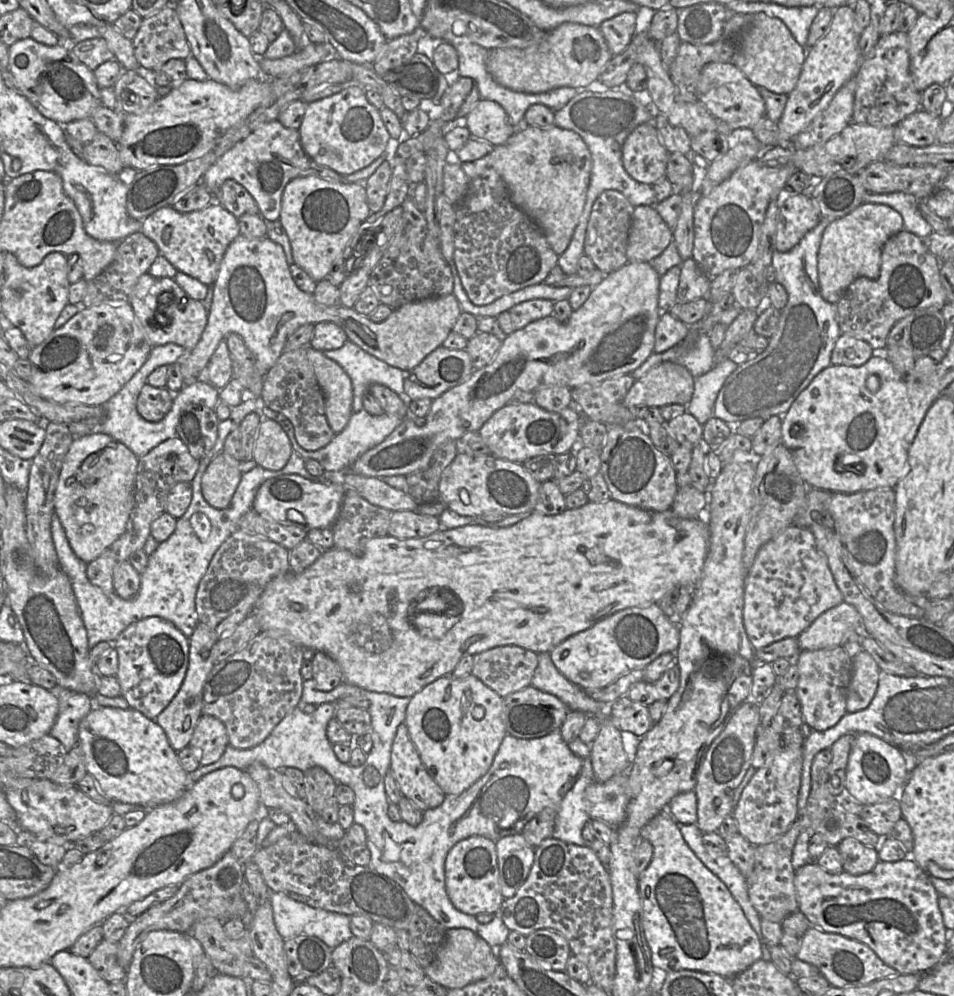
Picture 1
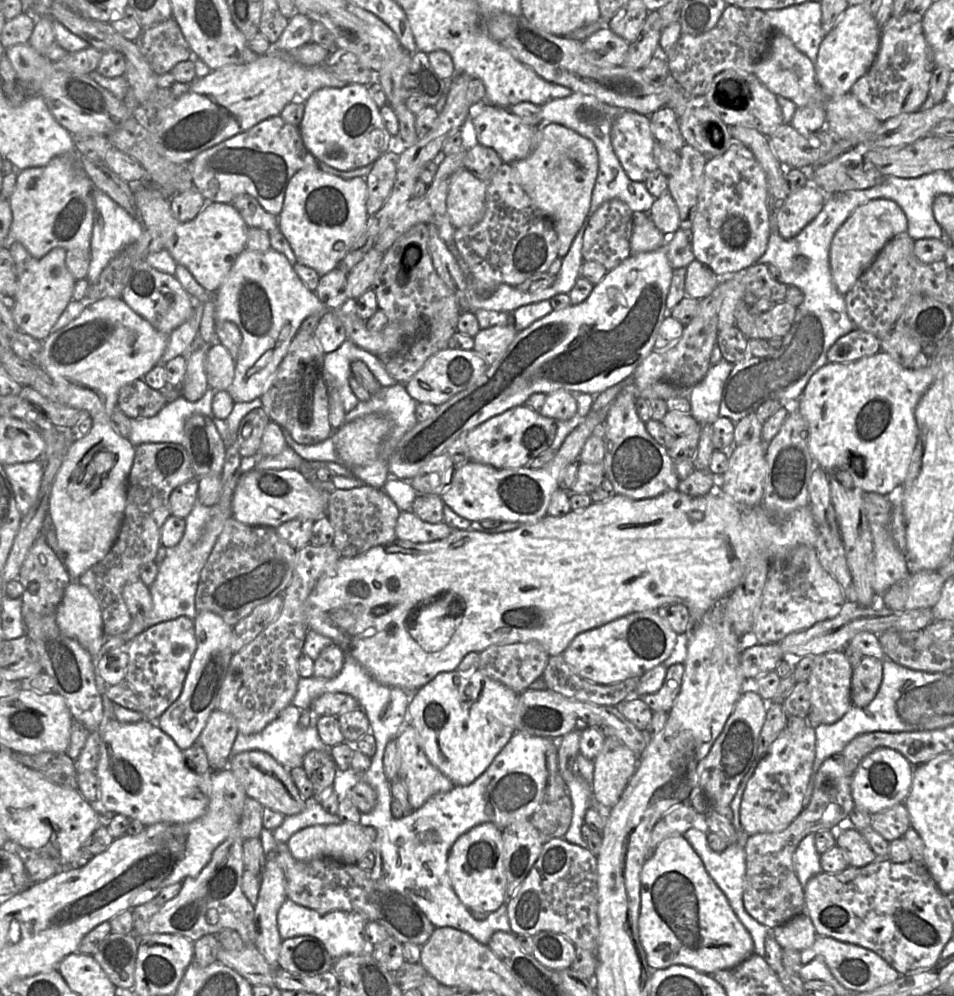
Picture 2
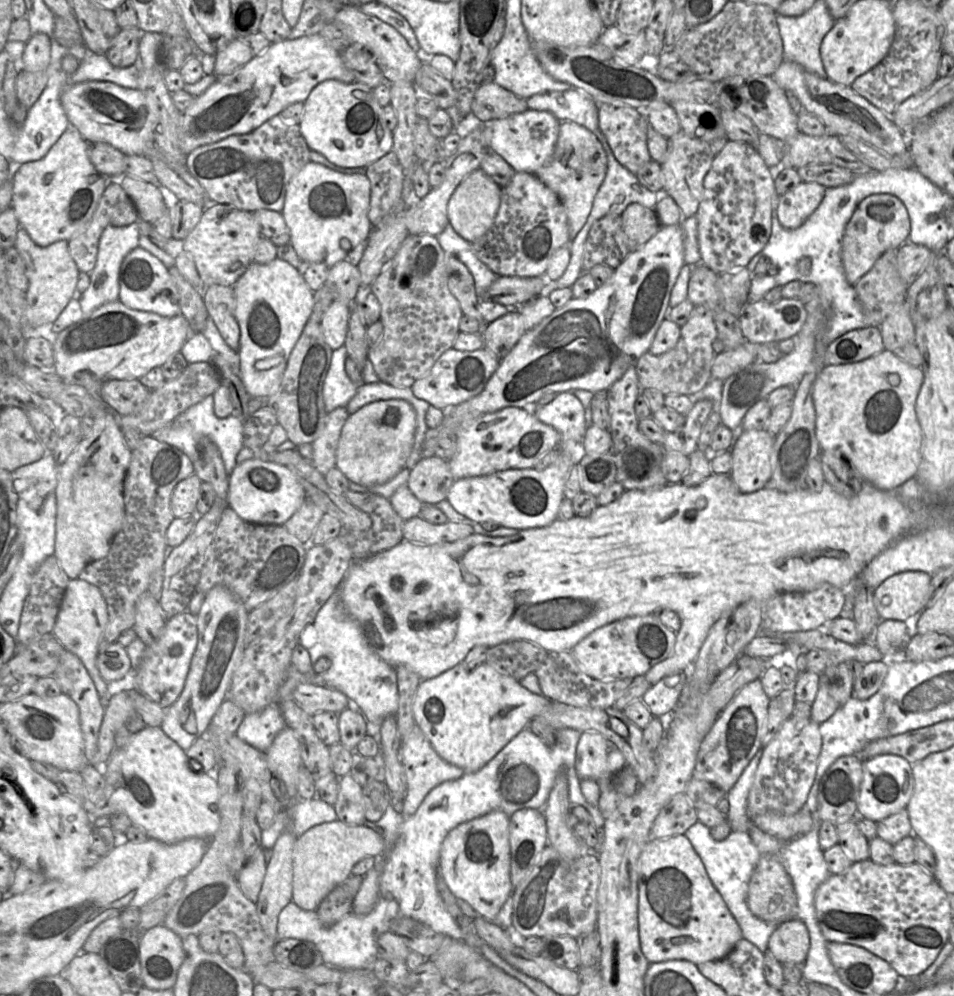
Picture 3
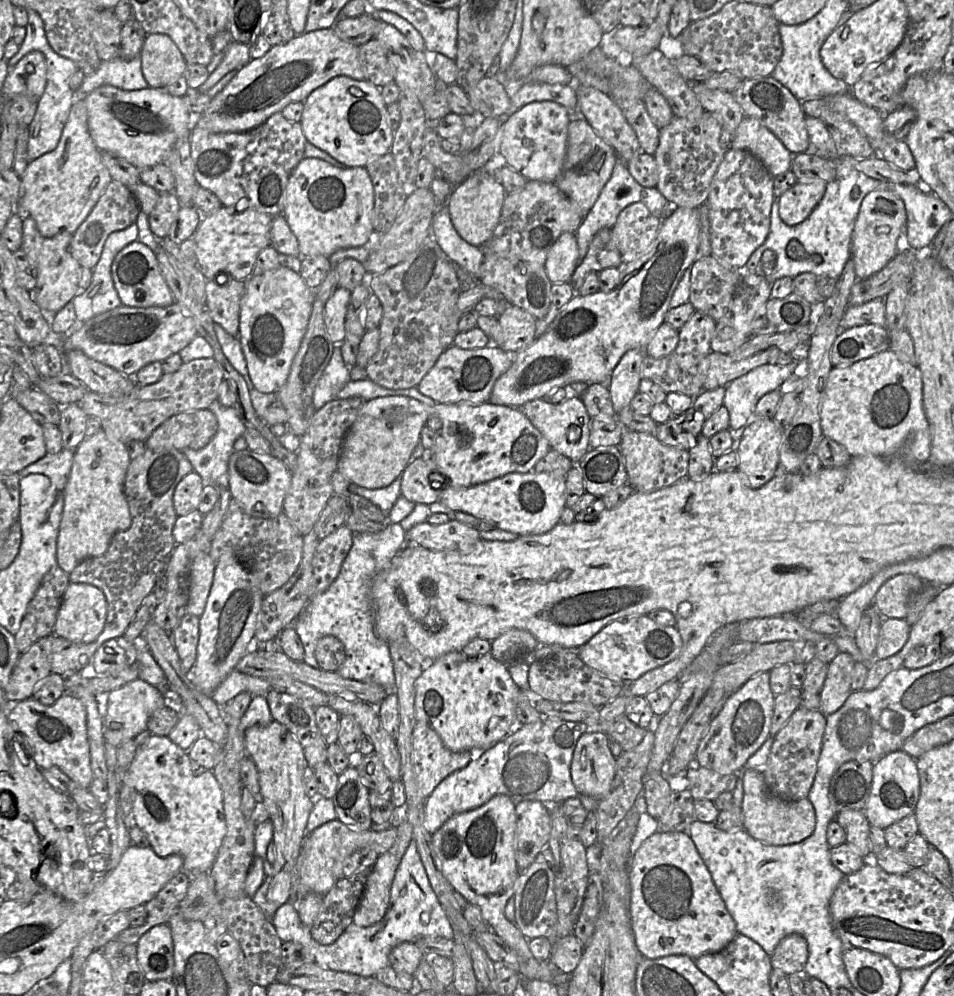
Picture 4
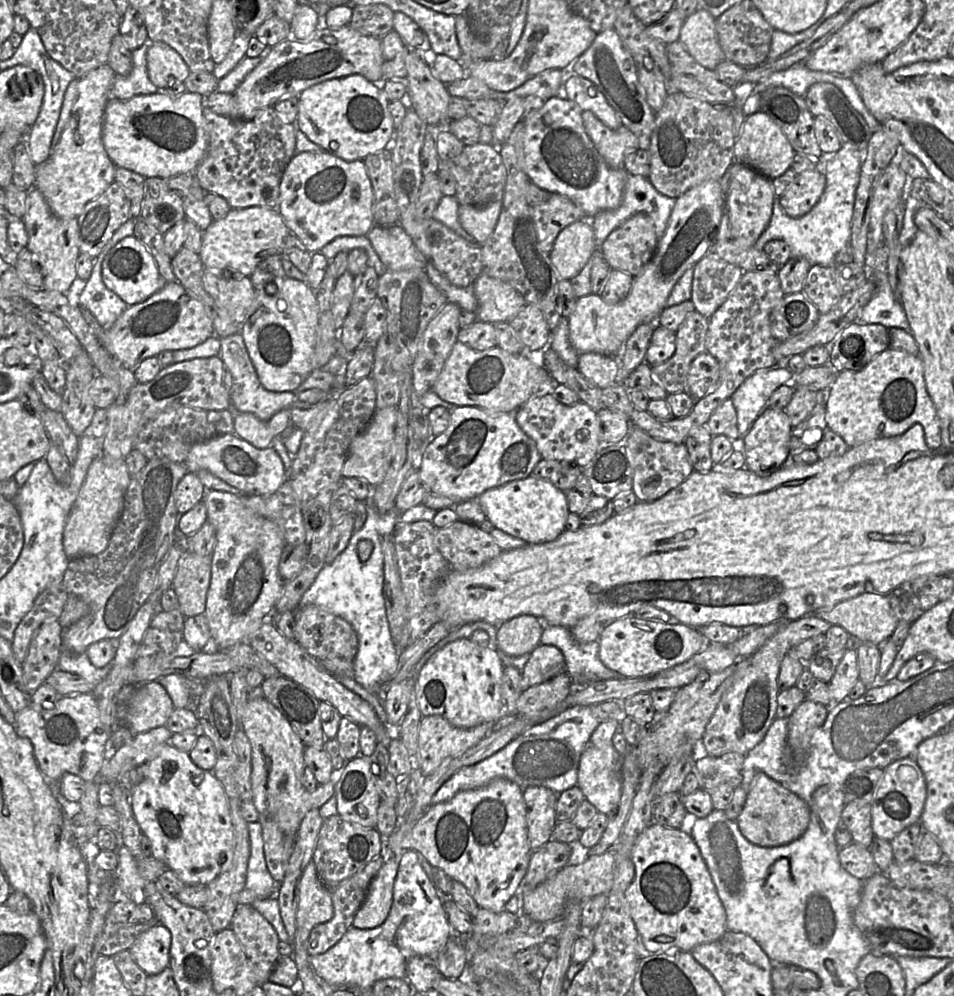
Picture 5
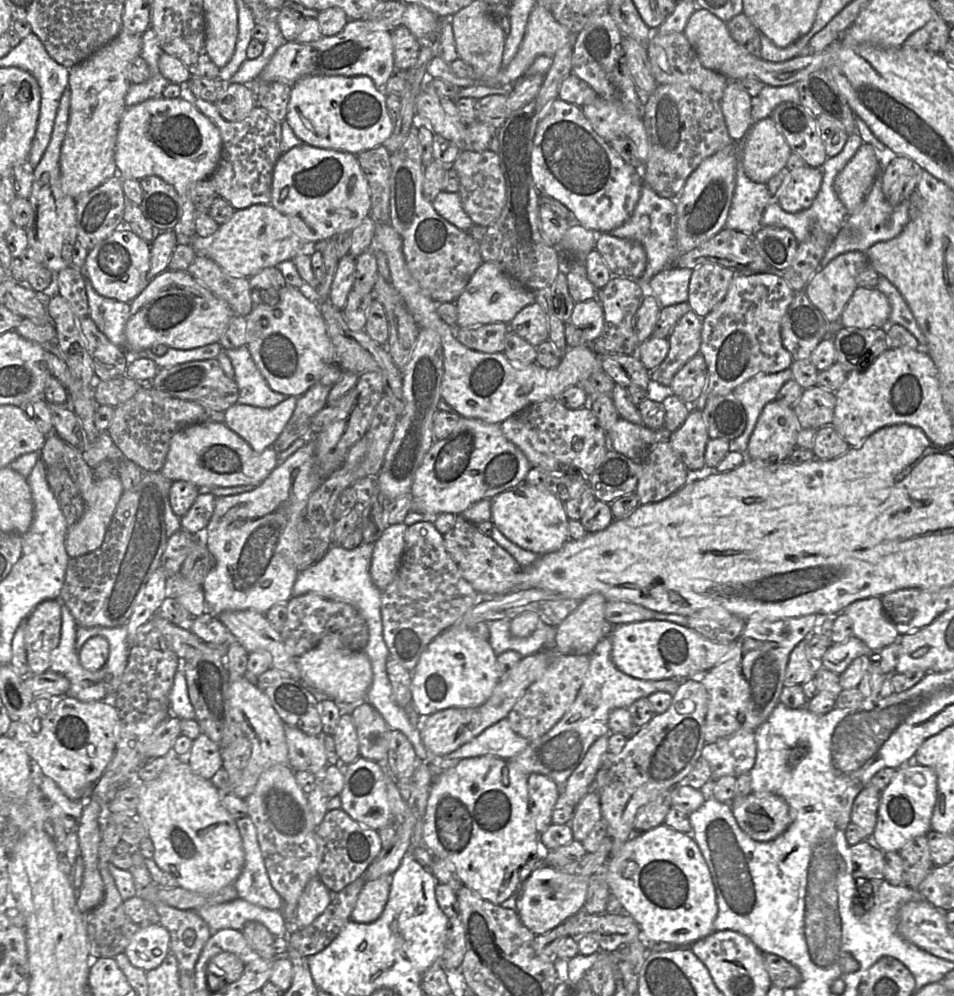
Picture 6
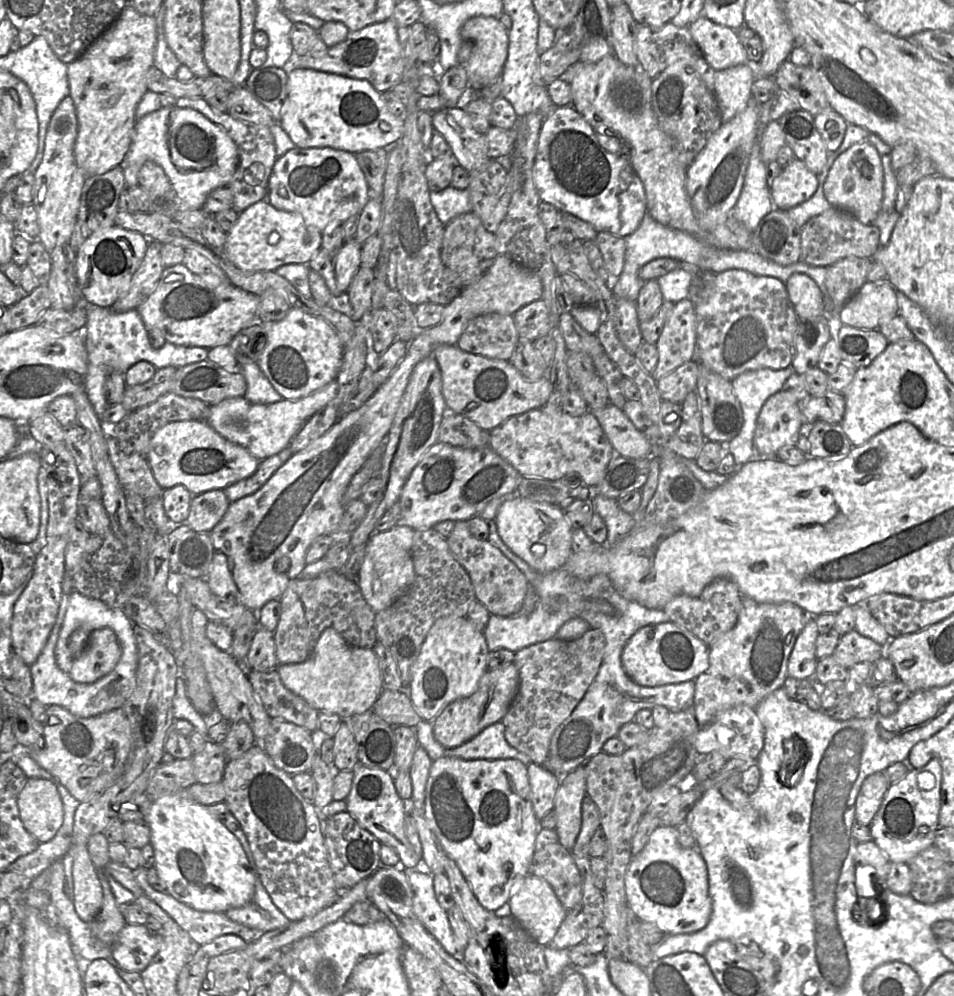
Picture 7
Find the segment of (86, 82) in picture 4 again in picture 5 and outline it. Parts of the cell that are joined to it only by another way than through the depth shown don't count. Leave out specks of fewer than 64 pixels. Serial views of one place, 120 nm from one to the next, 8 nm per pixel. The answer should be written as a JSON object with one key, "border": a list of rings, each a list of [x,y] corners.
{"border":[[[150,41],[132,51],[133,68],[128,76],[117,75],[111,88],[111,97],[118,100],[129,100],[137,95],[149,95],[158,92],[150,81],[147,72],[147,50]]]}

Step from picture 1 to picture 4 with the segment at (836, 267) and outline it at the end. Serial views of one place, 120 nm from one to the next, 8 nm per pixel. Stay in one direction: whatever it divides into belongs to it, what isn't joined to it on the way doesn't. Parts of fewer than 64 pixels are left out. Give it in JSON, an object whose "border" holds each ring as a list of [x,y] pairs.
{"border":[[[878,189],[864,197],[851,241],[851,258],[854,261],[858,279],[865,279],[879,272],[888,264],[898,252],[899,239],[905,233],[906,225],[907,213],[904,202],[892,191]]]}

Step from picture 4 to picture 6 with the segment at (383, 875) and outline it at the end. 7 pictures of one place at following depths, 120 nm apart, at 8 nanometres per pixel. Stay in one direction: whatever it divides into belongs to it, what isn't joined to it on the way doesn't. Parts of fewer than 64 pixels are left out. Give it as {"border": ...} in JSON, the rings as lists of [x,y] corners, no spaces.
{"border":[[[381,876],[366,882],[351,913],[351,920],[358,923],[371,923],[377,920],[388,901],[390,886],[391,876]]]}

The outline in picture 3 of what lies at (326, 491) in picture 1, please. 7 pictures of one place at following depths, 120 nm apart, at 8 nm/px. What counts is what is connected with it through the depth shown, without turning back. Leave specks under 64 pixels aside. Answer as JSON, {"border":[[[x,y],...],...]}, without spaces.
{"border":[[[248,459],[237,464],[229,476],[228,505],[249,523],[283,525],[306,498],[296,475],[288,467],[271,461]]]}

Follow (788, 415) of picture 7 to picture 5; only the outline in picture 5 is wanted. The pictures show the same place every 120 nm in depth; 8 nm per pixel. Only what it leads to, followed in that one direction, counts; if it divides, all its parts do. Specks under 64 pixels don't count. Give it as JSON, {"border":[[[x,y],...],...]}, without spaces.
{"border":[[[765,407],[749,431],[743,436],[745,468],[765,477],[784,466],[791,458],[789,441],[792,428],[790,420],[783,409]]]}

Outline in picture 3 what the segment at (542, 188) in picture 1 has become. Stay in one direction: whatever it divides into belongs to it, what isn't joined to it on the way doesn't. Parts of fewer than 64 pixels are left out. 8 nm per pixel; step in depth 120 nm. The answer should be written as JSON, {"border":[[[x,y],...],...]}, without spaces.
{"border":[[[561,122],[554,153],[545,165],[535,172],[535,175],[562,202],[568,218],[570,243],[585,225],[606,173],[607,154],[597,137],[575,122]]]}

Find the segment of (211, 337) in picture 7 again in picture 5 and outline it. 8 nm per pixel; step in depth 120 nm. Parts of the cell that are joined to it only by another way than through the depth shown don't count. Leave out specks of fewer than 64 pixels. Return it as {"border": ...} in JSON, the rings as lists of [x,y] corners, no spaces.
{"border":[[[174,281],[164,283],[163,287],[146,301],[129,306],[114,325],[104,331],[103,346],[121,362],[123,367],[134,371],[146,358],[156,357],[165,350],[178,351],[193,348],[214,335],[212,319],[204,305],[192,297],[178,281]]]}

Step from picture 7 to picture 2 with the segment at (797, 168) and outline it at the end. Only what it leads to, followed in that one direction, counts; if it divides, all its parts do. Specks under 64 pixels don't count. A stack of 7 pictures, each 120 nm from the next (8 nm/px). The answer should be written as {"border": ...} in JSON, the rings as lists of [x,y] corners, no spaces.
{"border":[[[808,184],[786,197],[777,219],[777,230],[784,239],[797,236],[822,210],[826,200],[818,187]]]}

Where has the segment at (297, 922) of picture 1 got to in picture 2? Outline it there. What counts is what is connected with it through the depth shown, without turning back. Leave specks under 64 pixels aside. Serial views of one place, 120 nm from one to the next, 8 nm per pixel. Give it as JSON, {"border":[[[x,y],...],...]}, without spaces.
{"border":[[[287,898],[278,911],[277,923],[282,940],[295,936],[313,936],[324,944],[334,960],[345,955],[360,955],[369,950],[369,945],[373,945],[364,939],[363,931],[367,920],[358,913],[346,911],[319,913]]]}

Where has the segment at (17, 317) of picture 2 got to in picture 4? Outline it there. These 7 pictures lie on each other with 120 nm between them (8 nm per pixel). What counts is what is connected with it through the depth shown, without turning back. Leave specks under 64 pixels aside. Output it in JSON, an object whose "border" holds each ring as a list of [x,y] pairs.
{"border":[[[23,214],[22,245],[21,249],[27,254],[31,264],[36,270],[37,283],[35,289],[30,291],[39,307],[47,314],[53,315],[70,302],[79,288],[81,266],[70,253],[70,242],[73,234],[62,232],[54,237],[46,238],[40,234],[33,218]]]}

